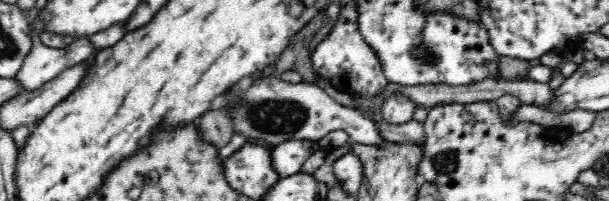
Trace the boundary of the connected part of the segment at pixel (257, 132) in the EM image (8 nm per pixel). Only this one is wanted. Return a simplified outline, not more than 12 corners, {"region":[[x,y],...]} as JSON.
{"region":[[279,77],[229,88],[233,135],[272,148],[343,130],[387,141],[363,113],[320,85]]}

